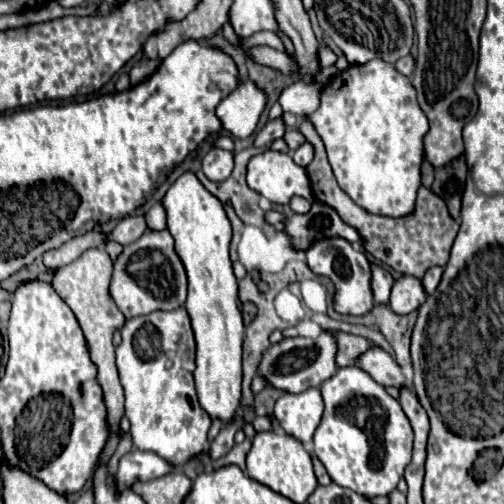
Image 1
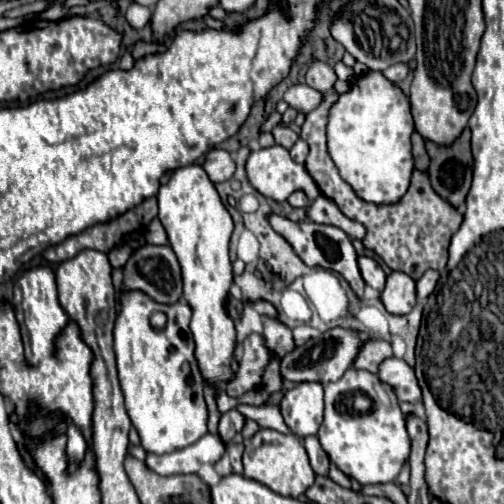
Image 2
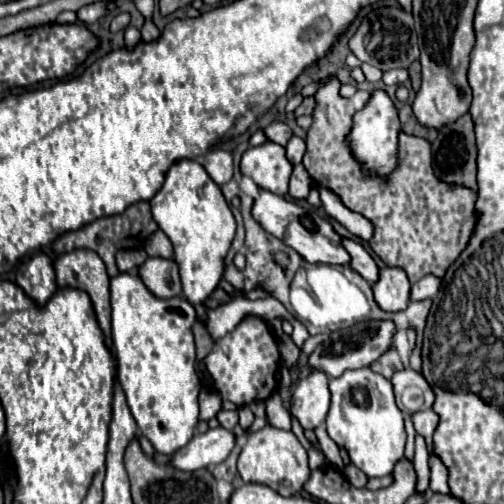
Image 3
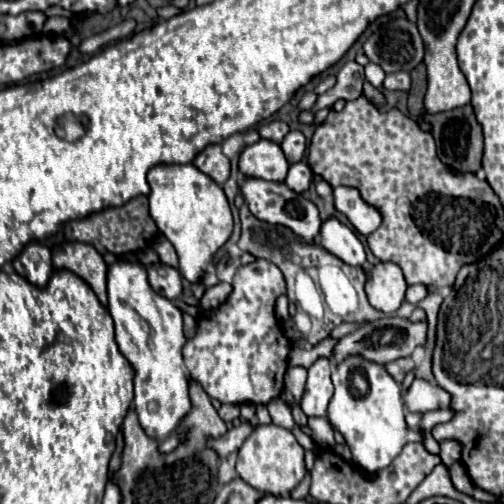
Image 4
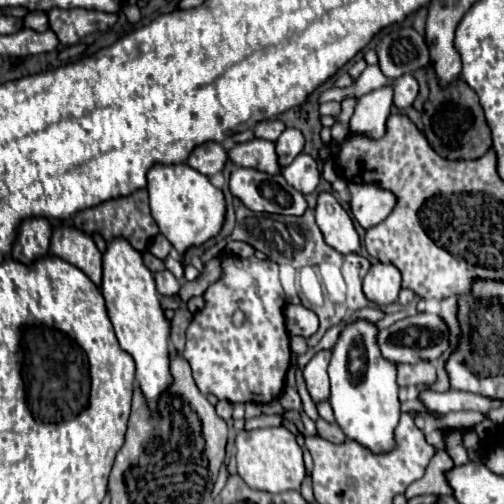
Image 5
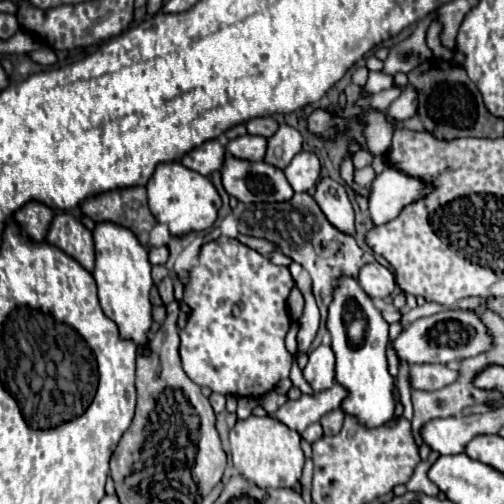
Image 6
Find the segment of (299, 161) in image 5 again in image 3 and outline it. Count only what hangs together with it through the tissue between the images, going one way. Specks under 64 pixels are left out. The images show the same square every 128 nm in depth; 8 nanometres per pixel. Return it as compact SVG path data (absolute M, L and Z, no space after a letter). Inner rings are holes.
M302 164L294 166L292 176L290 176L290 188L288 188L288 194L290 194L292 198L296 198L296 200L308 198L310 186L312 186L312 178L310 178L310 174L306 172L306 168L304 168Z

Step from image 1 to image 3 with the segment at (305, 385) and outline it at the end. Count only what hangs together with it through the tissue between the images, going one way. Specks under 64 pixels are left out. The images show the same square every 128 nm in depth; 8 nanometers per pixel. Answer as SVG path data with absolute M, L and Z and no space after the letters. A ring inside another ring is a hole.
M364 320L360 324L354 324L350 328L336 330L328 336L326 342L322 342L312 354L310 354L310 364L316 370L324 370L330 378L340 376L344 370L350 368L364 368L376 362L382 354L394 348L394 334L396 326L392 320Z

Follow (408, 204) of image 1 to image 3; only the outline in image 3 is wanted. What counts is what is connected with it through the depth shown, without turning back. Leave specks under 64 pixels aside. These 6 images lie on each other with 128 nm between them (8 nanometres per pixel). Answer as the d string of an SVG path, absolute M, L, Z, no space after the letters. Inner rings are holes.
M382 90L372 92L370 102L366 104L366 108L356 112L352 132L348 134L348 140L352 144L352 152L362 162L366 174L384 176L384 174L392 172L392 168L396 166L398 132L400 132L400 120L398 120L398 112L396 112L392 100Z

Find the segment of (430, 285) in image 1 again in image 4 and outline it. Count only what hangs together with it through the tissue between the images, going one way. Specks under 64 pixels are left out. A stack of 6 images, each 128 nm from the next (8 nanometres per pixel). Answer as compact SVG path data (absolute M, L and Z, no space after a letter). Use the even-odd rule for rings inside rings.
M414 284L414 286L406 288L406 300L412 304L418 304L426 294L428 294L428 290L422 284Z

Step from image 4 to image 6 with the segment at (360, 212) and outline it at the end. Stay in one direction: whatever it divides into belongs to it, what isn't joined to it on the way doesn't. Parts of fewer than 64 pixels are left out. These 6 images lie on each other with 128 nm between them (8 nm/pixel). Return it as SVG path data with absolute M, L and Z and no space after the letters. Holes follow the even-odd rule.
M390 166L376 176L368 198L370 216L374 224L386 224L394 220L408 204L428 196L434 190L432 182L418 176L410 176L396 166Z

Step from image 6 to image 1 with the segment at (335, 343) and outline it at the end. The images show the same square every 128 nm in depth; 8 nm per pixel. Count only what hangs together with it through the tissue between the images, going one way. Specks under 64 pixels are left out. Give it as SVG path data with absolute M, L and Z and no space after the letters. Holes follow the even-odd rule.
M358 366L338 368L338 372L320 386L320 392L326 408L314 434L314 454L324 464L332 482L360 496L390 494L412 460L412 428L400 404ZM374 442L384 450L382 460L374 460Z

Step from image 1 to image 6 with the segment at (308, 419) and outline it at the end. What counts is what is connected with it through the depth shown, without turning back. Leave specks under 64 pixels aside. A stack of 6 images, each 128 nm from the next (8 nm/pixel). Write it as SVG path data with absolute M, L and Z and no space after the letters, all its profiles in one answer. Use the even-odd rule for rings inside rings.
M320 344L308 354L308 366L304 368L304 378L314 392L328 390L336 378L336 356L330 346Z

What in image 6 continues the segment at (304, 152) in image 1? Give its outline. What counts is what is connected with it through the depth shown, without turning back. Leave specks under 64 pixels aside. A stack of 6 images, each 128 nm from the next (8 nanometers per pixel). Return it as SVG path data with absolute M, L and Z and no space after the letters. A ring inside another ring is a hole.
M280 124L278 132L268 138L268 154L266 154L264 162L284 170L290 164L290 160L300 152L300 148L302 148L300 132L288 124ZM276 150L280 150L280 152L276 152ZM272 154L276 154L276 158L272 158Z

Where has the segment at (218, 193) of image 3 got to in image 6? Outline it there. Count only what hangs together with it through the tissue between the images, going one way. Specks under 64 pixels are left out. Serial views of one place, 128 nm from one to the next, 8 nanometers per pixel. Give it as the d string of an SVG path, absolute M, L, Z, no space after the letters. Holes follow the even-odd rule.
M180 162L158 164L146 188L148 188L148 204L154 218L166 224L170 234L176 236L184 236L190 230L210 228L216 220L218 208L222 206L220 196L212 186L212 182L194 170L184 168Z

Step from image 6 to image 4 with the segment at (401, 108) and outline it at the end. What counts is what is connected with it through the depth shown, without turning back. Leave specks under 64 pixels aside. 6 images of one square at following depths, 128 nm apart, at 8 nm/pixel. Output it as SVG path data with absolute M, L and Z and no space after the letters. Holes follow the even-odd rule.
M394 72L388 74L384 80L384 88L386 90L400 90L400 92L408 92L410 90L410 74L408 72Z

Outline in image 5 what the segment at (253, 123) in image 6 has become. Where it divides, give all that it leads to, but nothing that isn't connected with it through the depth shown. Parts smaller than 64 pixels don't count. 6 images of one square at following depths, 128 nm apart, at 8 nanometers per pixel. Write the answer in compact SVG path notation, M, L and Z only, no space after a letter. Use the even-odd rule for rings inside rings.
M262 120L254 126L254 134L256 138L264 138L270 142L276 142L276 138L284 132L284 124L280 120Z

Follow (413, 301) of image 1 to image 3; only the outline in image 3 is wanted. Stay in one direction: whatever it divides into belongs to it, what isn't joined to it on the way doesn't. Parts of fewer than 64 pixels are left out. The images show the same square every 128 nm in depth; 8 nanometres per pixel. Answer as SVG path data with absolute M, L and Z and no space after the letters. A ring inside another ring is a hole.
M380 268L380 278L372 286L376 304L386 312L404 310L410 302L410 282L402 268Z

